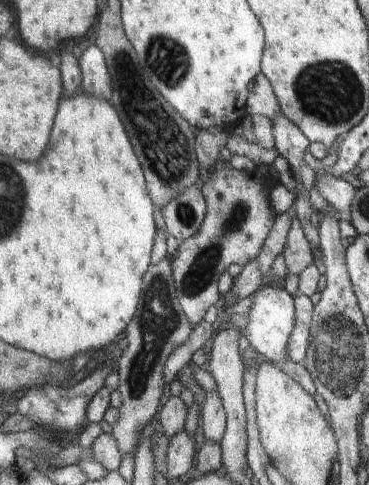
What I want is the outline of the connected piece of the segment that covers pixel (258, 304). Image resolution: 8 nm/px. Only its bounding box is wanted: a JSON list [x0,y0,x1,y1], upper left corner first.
[247,285,296,361]

